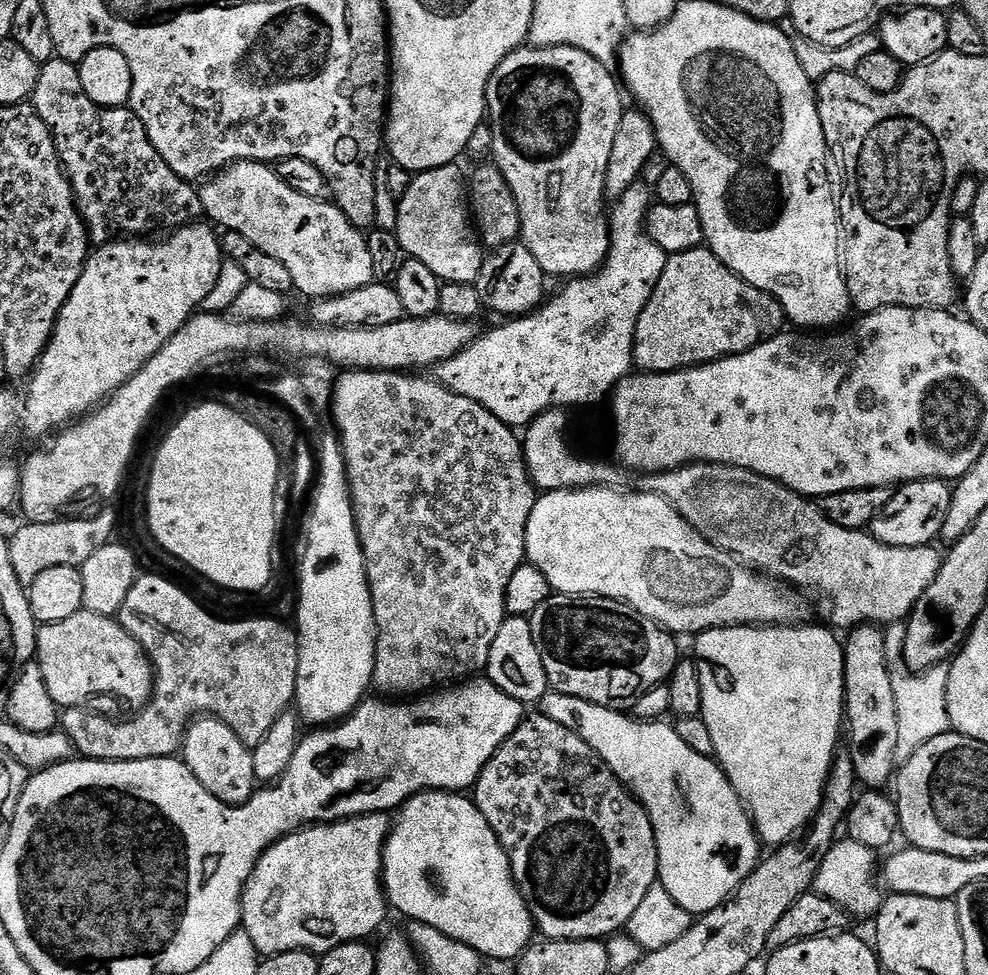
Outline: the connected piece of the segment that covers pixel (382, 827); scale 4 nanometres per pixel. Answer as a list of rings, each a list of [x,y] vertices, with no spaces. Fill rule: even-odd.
[[[383,812],[368,816],[351,816],[333,824],[314,824],[300,828],[271,844],[262,854],[258,866],[250,874],[240,903],[242,931],[250,934],[250,942],[261,957],[283,952],[323,954],[343,944],[367,941],[384,924],[390,913],[384,894],[384,843],[390,831],[389,817]]]

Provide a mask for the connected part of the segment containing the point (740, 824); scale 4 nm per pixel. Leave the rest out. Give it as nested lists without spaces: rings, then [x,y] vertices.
[[[551,690],[540,699],[538,712],[539,715],[558,722],[558,726],[566,726],[572,732],[577,732],[598,753],[604,765],[620,779],[620,783],[628,789],[629,793],[640,801],[640,805],[646,810],[650,822],[654,826],[654,838],[658,846],[658,866],[660,867],[658,883],[669,892],[678,906],[692,913],[693,917],[699,918],[704,913],[714,910],[718,905],[725,904],[735,893],[736,889],[742,886],[742,882],[759,865],[762,859],[762,851],[760,852],[762,841],[756,834],[756,825],[752,823],[752,818],[748,814],[748,809],[741,802],[740,795],[732,789],[732,784],[728,781],[728,776],[725,772],[720,769],[719,763],[712,756],[703,756],[694,750],[690,750],[690,746],[686,746],[686,742],[682,742],[682,738],[678,738],[675,727],[671,723],[645,722],[615,708],[603,708],[597,704],[586,702],[582,698],[570,698],[570,694],[562,694]]]

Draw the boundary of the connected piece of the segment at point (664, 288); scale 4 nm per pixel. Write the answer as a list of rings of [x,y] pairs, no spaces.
[[[701,246],[694,250],[686,250],[685,252],[673,252],[669,255],[666,262],[666,270],[662,270],[662,278],[658,278],[658,286],[654,286],[654,294],[650,294],[650,302],[646,302],[646,306],[638,318],[638,326],[634,334],[632,359],[635,367],[641,372],[677,372],[683,368],[695,368],[698,364],[709,364],[715,360],[721,360],[724,356],[742,354],[756,344],[761,344],[763,340],[769,340],[772,336],[777,335],[785,327],[785,324],[786,317],[784,311],[776,299],[770,294],[766,294],[762,290],[750,286],[742,277],[735,276],[707,246]]]

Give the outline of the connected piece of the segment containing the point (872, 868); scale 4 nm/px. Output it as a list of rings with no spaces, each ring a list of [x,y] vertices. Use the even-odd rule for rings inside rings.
[[[847,838],[837,839],[832,849],[824,855],[823,862],[816,872],[814,891],[819,896],[837,904],[849,917],[875,917],[884,903],[886,896],[878,879],[877,849],[862,846],[862,842],[854,842]],[[881,892],[881,893],[880,893]]]

